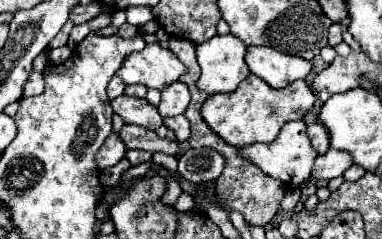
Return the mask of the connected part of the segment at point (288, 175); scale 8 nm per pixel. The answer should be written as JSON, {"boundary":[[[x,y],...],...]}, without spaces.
{"boundary":[[[303,121],[287,123],[273,143],[267,143],[267,145],[265,143],[253,143],[247,147],[239,147],[239,155],[243,155],[243,159],[255,163],[255,167],[259,167],[265,175],[279,179],[289,189],[295,189],[309,179],[309,173],[313,169],[313,161],[317,157],[311,143],[309,143],[309,137],[305,135],[305,123]]]}

